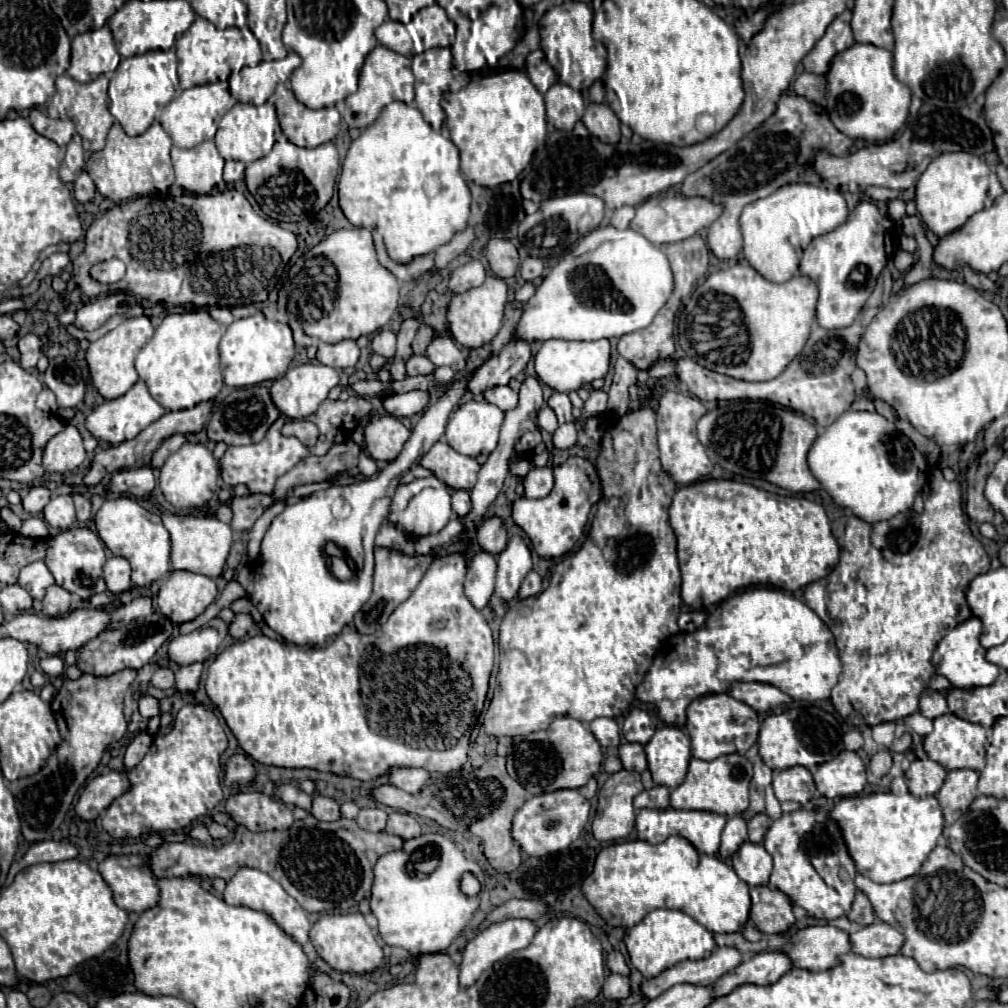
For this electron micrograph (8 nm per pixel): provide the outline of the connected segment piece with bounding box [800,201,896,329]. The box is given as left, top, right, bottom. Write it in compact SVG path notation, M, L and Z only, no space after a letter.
M860 201L844 225L816 237L806 249L800 263L800 273L816 281L820 289L816 319L824 329L848 327L860 313L862 305L874 291L876 279L886 267L890 255L896 251L894 245L894 223L880 213L870 201Z

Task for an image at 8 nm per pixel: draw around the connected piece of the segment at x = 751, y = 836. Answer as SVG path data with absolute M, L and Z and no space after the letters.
M764 813L752 817L752 819L748 821L748 841L752 841L752 843L762 843L764 833L766 833L766 829L770 827L770 823L772 823L770 817L764 815Z

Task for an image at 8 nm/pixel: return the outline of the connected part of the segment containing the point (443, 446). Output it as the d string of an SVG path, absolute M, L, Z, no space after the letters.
M444 439L432 445L432 449L422 457L420 465L430 469L450 489L466 491L476 485L476 475L480 469L480 463L474 457L456 453L448 443L444 443Z

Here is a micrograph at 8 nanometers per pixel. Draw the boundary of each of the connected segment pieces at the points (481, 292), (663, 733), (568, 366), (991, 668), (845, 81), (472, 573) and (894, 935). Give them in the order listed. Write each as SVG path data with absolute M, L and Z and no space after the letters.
M486 277L486 281L480 287L454 295L446 313L454 339L468 349L478 349L488 345L502 327L506 301L508 301L508 285L498 277Z
M664 725L656 729L654 737L644 747L648 769L656 785L676 789L684 781L692 757L690 744L690 737L678 727Z
M548 339L542 343L540 351L536 353L536 373L540 381L544 381L554 391L570 393L580 389L594 379L604 379L610 369L610 341L566 341L566 339Z
M970 617L966 621L962 621L960 625L956 625L934 649L932 655L932 665L936 667L936 673L946 677L952 687L956 689L972 689L972 687L982 687L982 685L992 685L998 677L998 667L986 661L986 649L980 645L978 637L980 637L980 629L982 623L978 617Z
M854 43L850 49L832 59L826 79L826 109L834 127L844 135L864 141L886 141L892 139L894 133L904 125L912 93L894 77L890 51L876 45Z
M478 551L464 579L464 593L478 611L482 611L488 605L494 593L494 579L496 579L496 557L486 551Z
M874 921L850 933L852 953L862 957L888 957L896 955L904 943L904 935L884 921Z

